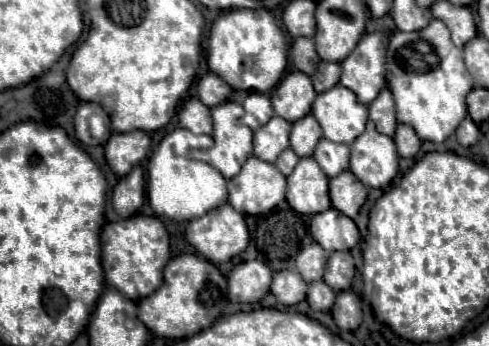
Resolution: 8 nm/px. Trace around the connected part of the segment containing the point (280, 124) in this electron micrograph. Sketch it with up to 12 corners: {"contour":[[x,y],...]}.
{"contour":[[273,116],[253,136],[255,156],[273,164],[289,148],[291,124]]}

